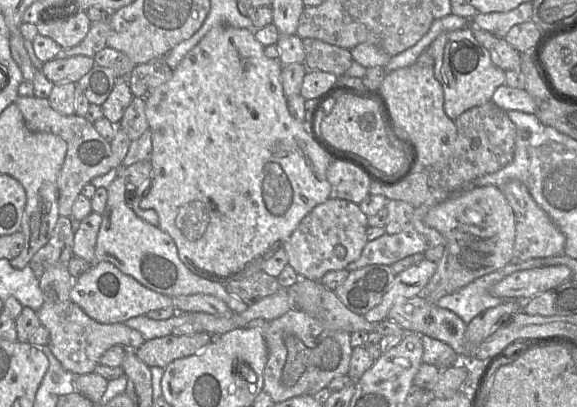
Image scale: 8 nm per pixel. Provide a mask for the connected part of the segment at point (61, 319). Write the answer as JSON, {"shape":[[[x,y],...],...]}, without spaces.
{"shape":[[[44,302],[36,313],[41,325],[49,331],[50,340],[47,346],[63,368],[75,375],[93,373],[100,363],[100,357],[114,345],[122,345],[126,349],[135,351],[145,342],[140,332],[128,327],[125,323],[96,322],[73,302],[63,304]]]}

